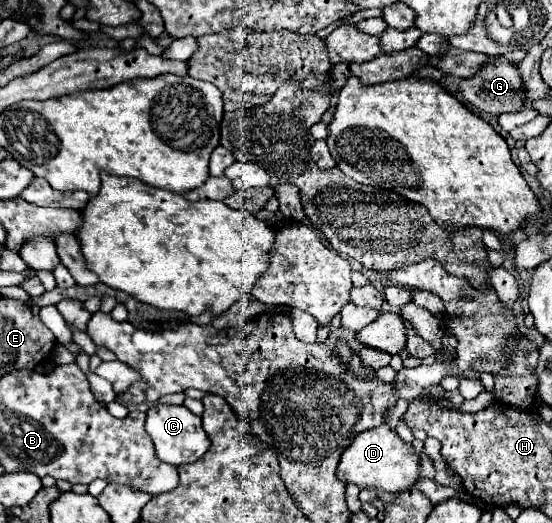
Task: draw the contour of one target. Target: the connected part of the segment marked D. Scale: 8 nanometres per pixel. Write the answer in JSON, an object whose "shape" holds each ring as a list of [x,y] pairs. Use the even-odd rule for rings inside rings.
{"shape":[[[380,425],[372,431],[364,431],[342,453],[338,463],[338,477],[346,483],[354,483],[360,489],[378,487],[388,493],[400,493],[410,489],[420,479],[420,455],[410,443],[404,443],[394,429]]]}

